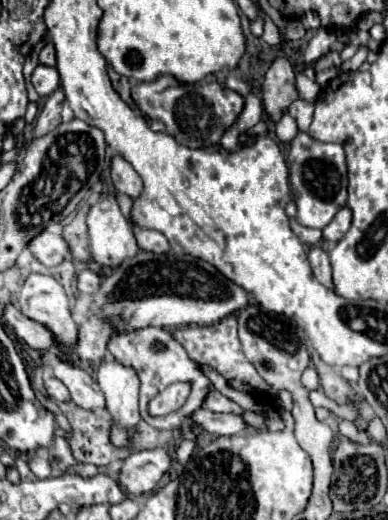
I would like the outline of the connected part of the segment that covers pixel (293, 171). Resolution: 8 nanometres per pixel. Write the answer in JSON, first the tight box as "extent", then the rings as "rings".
{"extent":[286,132,348,230],"rings":[[[298,132],[296,138],[290,142],[290,154],[286,162],[290,170],[290,190],[298,206],[296,220],[300,220],[300,224],[308,228],[322,230],[346,204],[348,198],[348,170],[342,144],[316,142],[308,132]]]}

